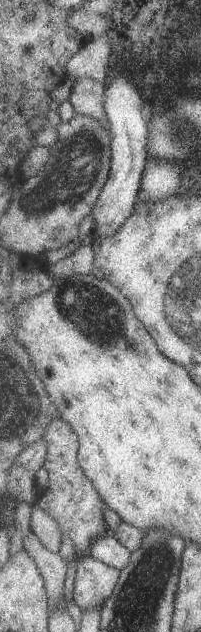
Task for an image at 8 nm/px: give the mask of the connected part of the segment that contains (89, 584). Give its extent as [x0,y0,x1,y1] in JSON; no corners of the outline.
[73,553,121,612]

